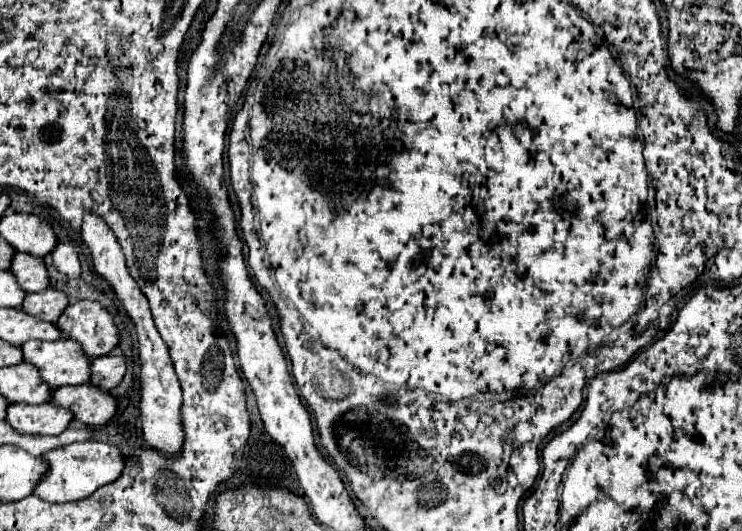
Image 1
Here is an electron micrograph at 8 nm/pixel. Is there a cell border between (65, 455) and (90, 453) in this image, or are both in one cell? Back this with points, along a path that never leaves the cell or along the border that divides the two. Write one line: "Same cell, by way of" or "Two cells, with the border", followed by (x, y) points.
Same cell, by way of (77, 452)

